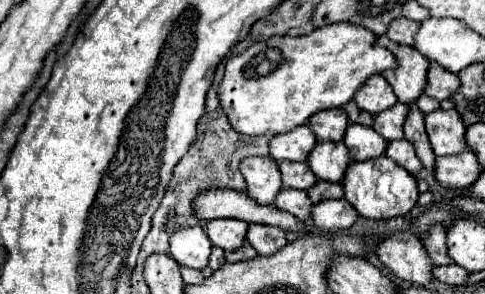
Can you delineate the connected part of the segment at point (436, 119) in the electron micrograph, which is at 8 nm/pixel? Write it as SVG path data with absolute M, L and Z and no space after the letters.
M438 109L426 115L426 133L438 157L464 153L468 149L464 143L464 131L466 127L456 109Z

